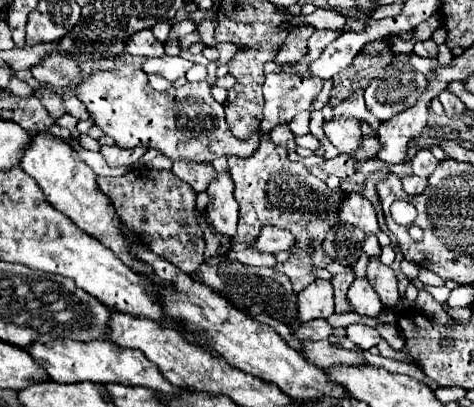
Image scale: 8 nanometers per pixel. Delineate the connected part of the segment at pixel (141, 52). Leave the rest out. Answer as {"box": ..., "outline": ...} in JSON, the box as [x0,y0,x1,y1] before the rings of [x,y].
{"box":[125,30,165,58],"outline":[[[141,30],[139,34],[133,34],[125,46],[125,52],[131,56],[143,56],[143,58],[155,58],[165,54],[163,44],[155,40],[151,30]]]}

